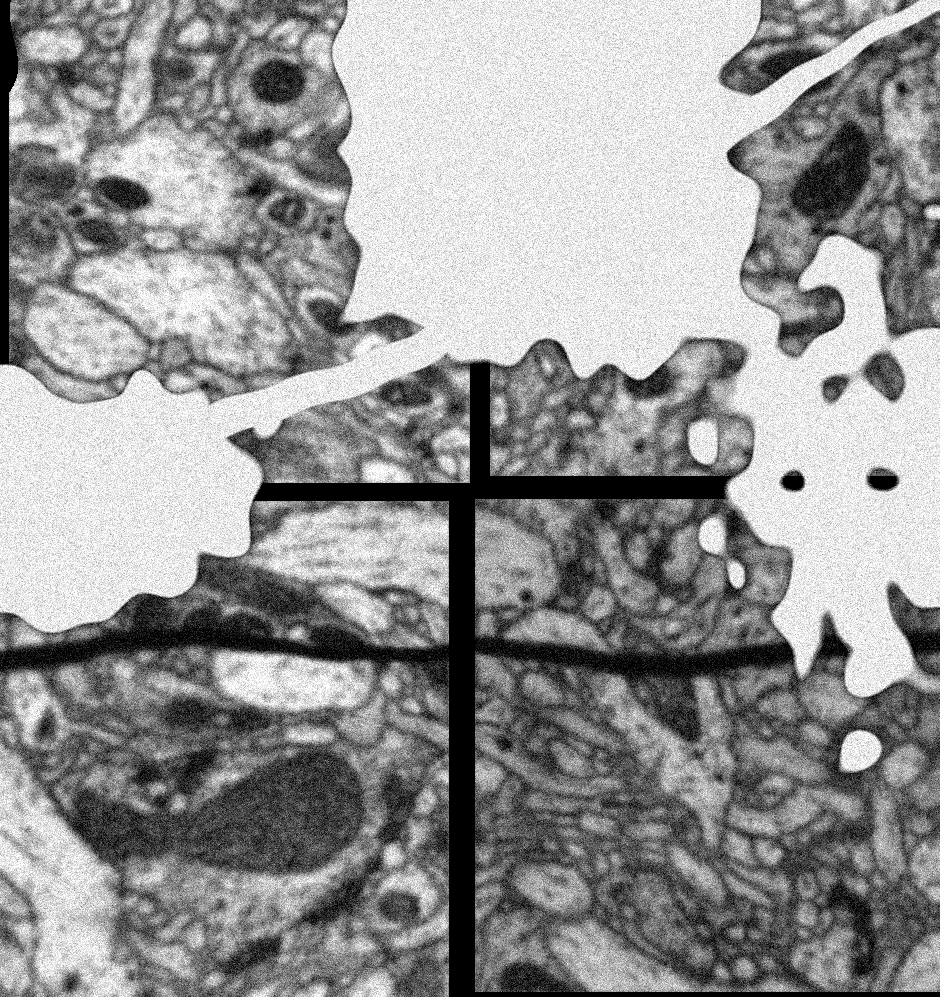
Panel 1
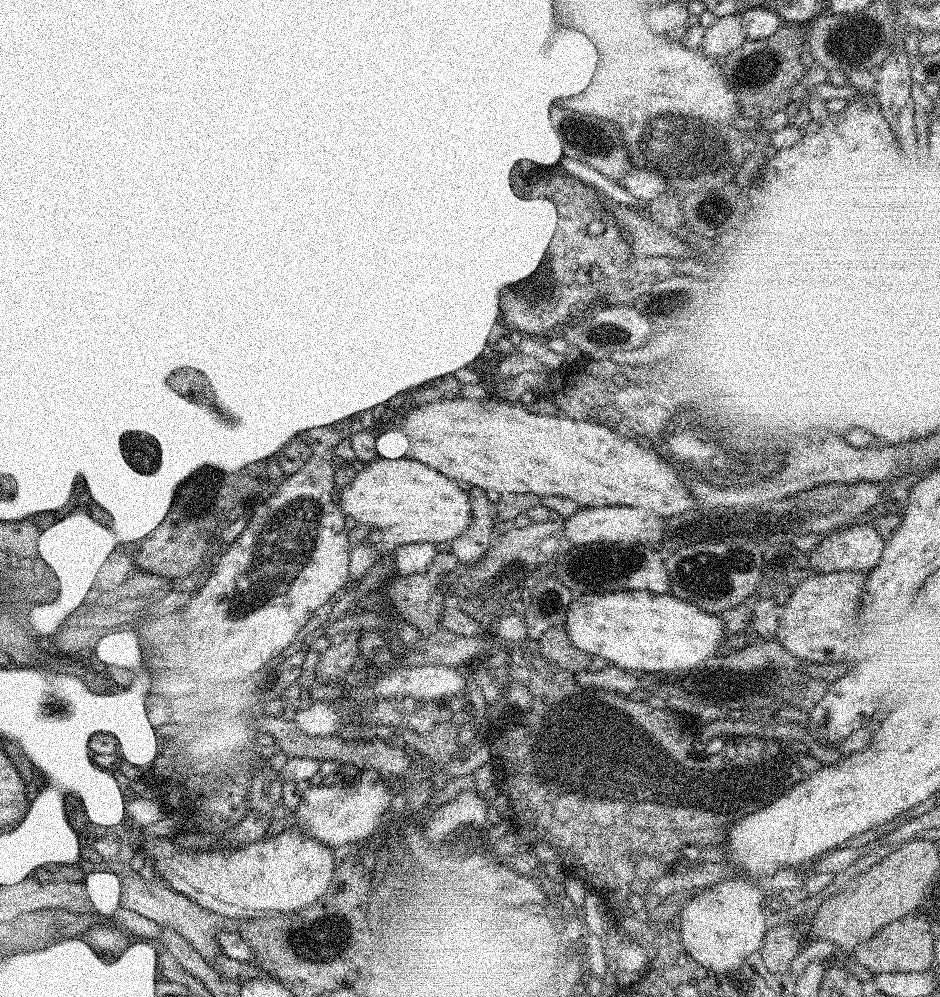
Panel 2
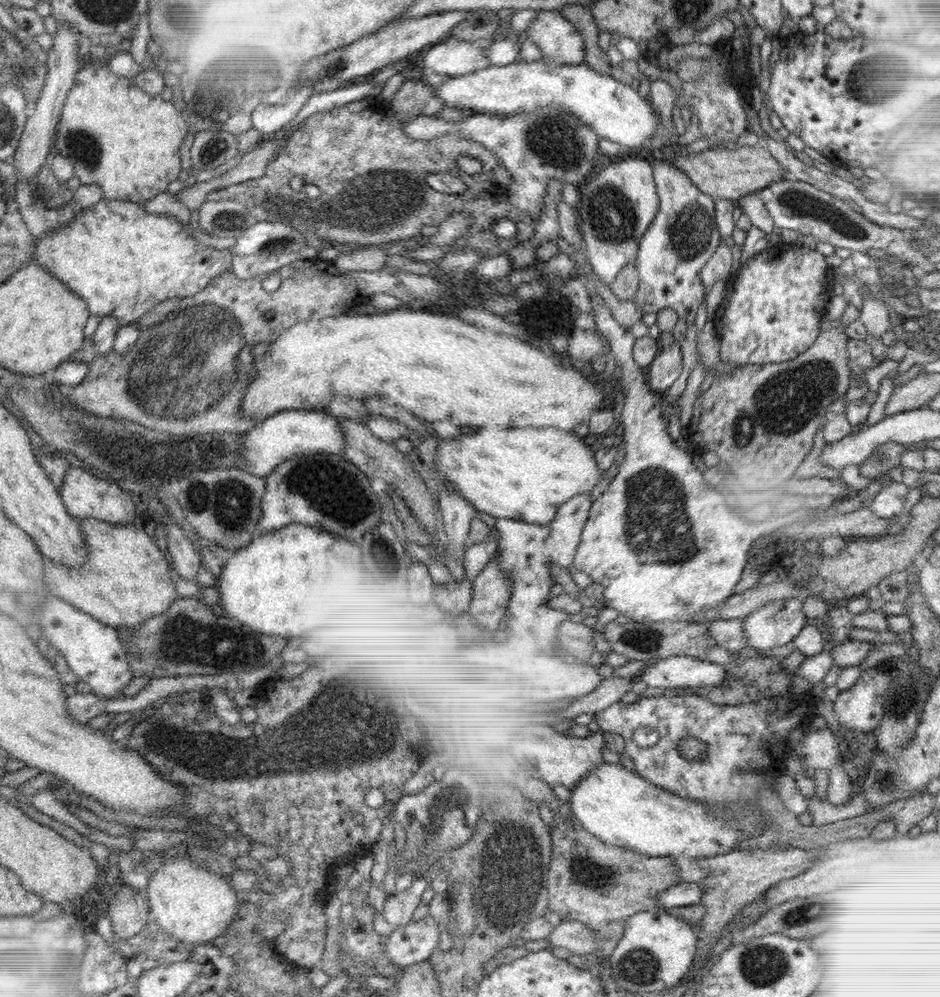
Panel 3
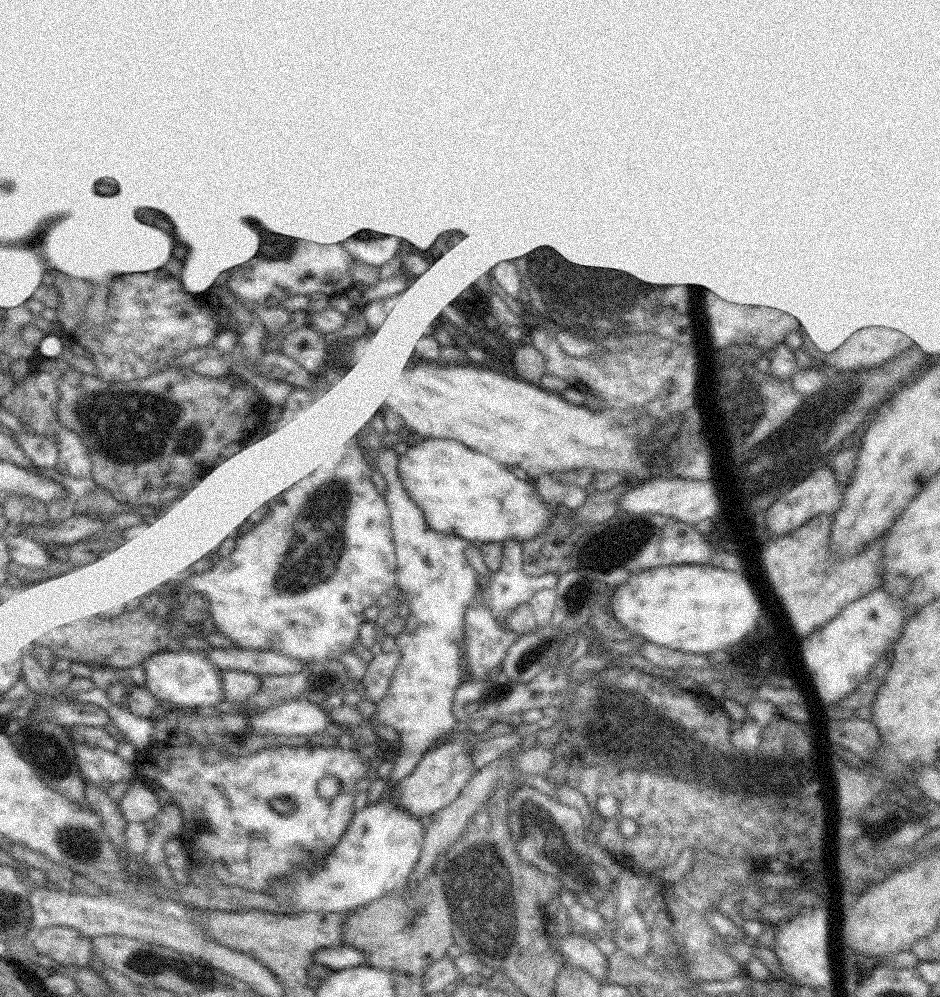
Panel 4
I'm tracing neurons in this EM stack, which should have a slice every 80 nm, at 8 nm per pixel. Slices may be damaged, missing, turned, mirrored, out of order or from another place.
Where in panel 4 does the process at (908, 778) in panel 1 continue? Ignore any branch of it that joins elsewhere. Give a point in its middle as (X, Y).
(24, 552)

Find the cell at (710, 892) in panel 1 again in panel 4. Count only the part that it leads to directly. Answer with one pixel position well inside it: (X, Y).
(304, 719)

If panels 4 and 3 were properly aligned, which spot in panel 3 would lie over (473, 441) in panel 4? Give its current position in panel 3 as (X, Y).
(511, 417)

